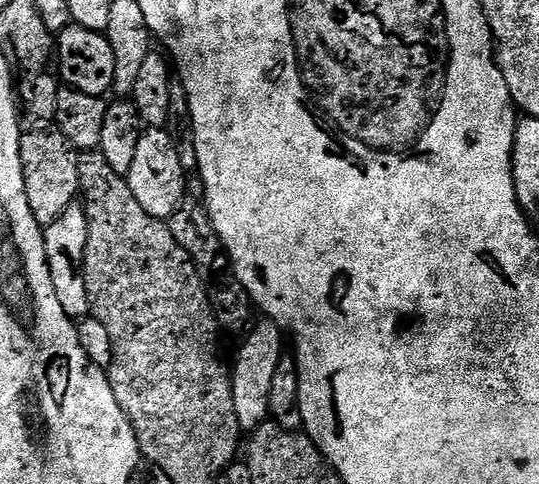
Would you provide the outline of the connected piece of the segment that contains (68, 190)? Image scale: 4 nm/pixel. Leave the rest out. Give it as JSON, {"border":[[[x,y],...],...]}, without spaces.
{"border":[[[28,129],[20,136],[20,156],[30,213],[34,213],[41,225],[53,223],[62,217],[67,207],[77,202],[80,189],[76,168],[77,152],[59,129]]]}

